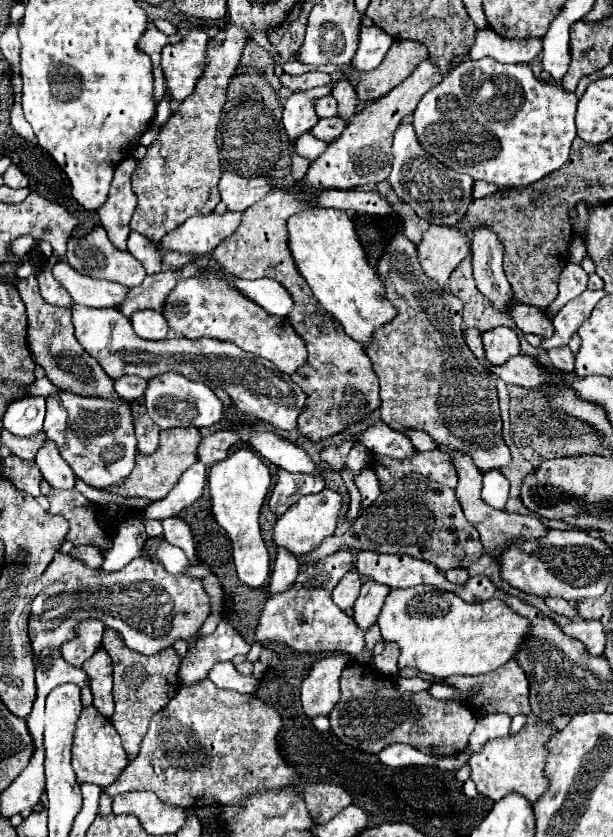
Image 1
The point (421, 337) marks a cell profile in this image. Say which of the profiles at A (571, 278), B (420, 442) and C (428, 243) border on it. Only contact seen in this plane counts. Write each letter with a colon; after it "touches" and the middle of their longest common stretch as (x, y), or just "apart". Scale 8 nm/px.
A: apart
B: touches (426, 433)
C: touches (423, 270)

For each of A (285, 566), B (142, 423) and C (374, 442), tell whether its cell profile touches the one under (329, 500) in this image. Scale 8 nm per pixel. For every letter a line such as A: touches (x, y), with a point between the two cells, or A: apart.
A: touches (288, 551)
B: apart
C: apart

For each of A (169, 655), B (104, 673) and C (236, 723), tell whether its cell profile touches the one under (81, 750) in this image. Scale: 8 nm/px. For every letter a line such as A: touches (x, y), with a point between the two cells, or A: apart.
A: touches (120, 739)
B: touches (99, 713)
C: touches (118, 776)

